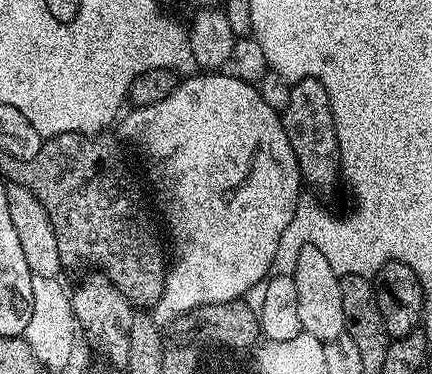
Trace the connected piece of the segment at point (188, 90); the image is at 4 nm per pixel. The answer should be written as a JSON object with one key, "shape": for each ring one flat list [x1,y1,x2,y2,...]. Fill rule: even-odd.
{"shape":[[199,72,194,76,184,77,173,88,173,92,169,92,169,96,165,96,165,100,157,100,157,104,152,106,136,106,128,109,122,115,118,126,120,130,118,133,121,135,122,141,124,143,132,142,133,145,139,146,140,152,151,161,151,170,155,173,151,178,152,184,155,185,155,194,159,197,160,204,163,205,163,214,167,217,168,224,175,226,175,246,179,249,179,255,176,256,172,266,170,263,167,279,163,281,163,295,153,308,156,323,171,324,180,315,185,315,191,310,197,309,198,306,225,304,227,301,237,301,247,296,245,294,249,293,255,285,258,287,272,273,271,265,273,256,277,256,277,244,281,244,281,236,285,236,285,228,289,228,289,220,301,197,297,156,293,156,293,144,289,144,289,136,283,127,280,111,269,108,269,104,265,104,265,100,261,100,258,85,241,80,235,77,234,73]]}

